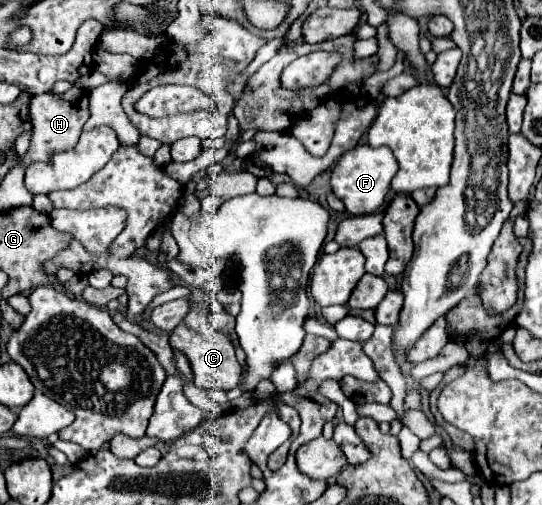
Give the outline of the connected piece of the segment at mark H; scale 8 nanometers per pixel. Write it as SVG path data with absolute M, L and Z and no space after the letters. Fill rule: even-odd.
M38 94L30 98L30 118L32 118L32 126L34 126L34 134L32 134L32 146L24 156L24 166L28 166L30 162L36 160L48 160L50 154L54 152L62 152L62 150L70 150L76 146L78 136L82 132L84 122L88 120L88 108L84 104L70 104L64 96L60 94Z

